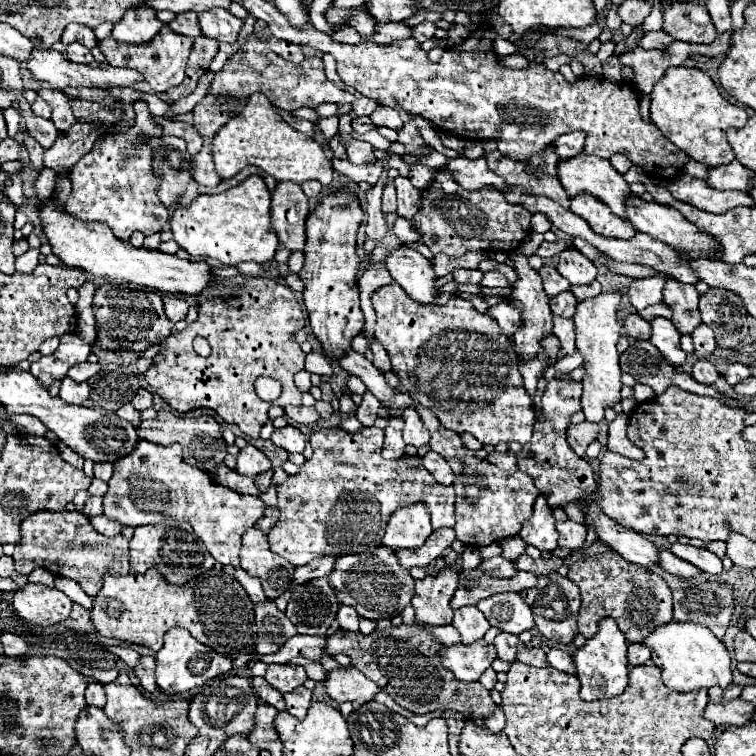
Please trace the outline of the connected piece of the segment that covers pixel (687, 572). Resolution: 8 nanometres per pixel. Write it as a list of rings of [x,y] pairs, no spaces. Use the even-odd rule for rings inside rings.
[[[667,549],[659,551],[659,567],[663,567],[667,573],[673,573],[673,575],[685,577],[685,579],[691,579],[699,573],[699,569],[695,565],[689,565],[687,561],[681,561],[679,557],[673,557],[673,553],[669,553]]]

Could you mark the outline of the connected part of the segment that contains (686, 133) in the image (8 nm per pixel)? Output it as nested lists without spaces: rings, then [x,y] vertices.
[[[669,67],[651,95],[651,123],[681,151],[707,167],[727,165],[735,159],[725,131],[745,125],[747,113],[723,99],[707,73],[697,67]]]

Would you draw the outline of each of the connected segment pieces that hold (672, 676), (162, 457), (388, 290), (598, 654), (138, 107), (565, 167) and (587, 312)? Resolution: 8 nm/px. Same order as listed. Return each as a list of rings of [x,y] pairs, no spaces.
[[[665,623],[659,625],[649,637],[643,641],[651,649],[653,663],[661,669],[663,683],[677,691],[693,691],[693,689],[709,689],[719,685],[727,689],[731,685],[731,659],[725,645],[703,625],[697,623]]]
[[[143,439],[129,455],[113,463],[109,491],[103,497],[103,513],[121,521],[121,525],[139,527],[167,519],[191,523],[197,537],[201,537],[215,561],[237,567],[235,579],[243,585],[253,603],[265,603],[267,597],[263,593],[261,581],[249,577],[249,573],[239,567],[239,547],[241,535],[263,517],[265,509],[267,505],[261,501],[261,497],[239,495],[223,485],[217,485],[209,473],[187,465],[181,457],[181,445],[161,447]]]
[[[397,283],[379,287],[371,293],[371,303],[377,313],[375,339],[385,347],[391,359],[391,371],[399,377],[399,391],[409,393],[417,403],[431,409],[445,429],[455,433],[471,433],[483,445],[497,445],[501,441],[529,443],[535,411],[533,401],[521,385],[519,355],[509,337],[505,337],[491,317],[475,311],[471,301],[453,297],[447,305],[421,305],[413,301]]]
[[[603,619],[595,637],[587,641],[585,647],[577,649],[573,655],[573,663],[577,667],[577,677],[581,681],[581,699],[597,701],[611,699],[625,691],[629,683],[629,661],[627,661],[627,639],[619,631],[613,619]]]
[[[137,101],[133,109],[137,115],[133,127],[125,133],[101,135],[93,143],[93,149],[71,169],[69,179],[73,189],[65,205],[67,213],[81,221],[107,223],[121,241],[129,241],[133,231],[141,231],[143,235],[159,233],[169,221],[169,211],[157,197],[157,177],[151,171],[149,145],[141,141],[141,135],[161,135],[161,127],[151,121],[147,103]]]
[[[583,153],[567,159],[567,161],[559,161],[559,181],[563,185],[563,189],[567,191],[567,195],[573,199],[581,193],[589,193],[593,197],[597,197],[599,201],[603,201],[615,215],[625,219],[625,201],[631,195],[631,189],[627,185],[627,181],[623,179],[623,175],[619,175],[611,163],[607,159],[599,159],[599,157],[585,157]]]
[[[601,293],[593,299],[585,299],[577,303],[577,311],[573,315],[575,321],[575,333],[577,333],[577,351],[585,355],[585,367],[587,373],[583,377],[583,395],[581,395],[581,407],[585,413],[585,419],[593,423],[603,421],[603,413],[607,407],[613,407],[621,401],[621,367],[619,367],[619,353],[617,353],[617,339],[621,335],[621,325],[615,317],[617,305],[621,301],[619,293]]]

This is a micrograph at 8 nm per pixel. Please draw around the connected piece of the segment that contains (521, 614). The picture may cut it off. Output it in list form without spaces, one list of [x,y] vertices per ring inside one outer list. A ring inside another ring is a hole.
[[[499,593],[483,599],[477,607],[491,621],[491,625],[501,631],[519,635],[535,627],[531,609],[519,593]]]

